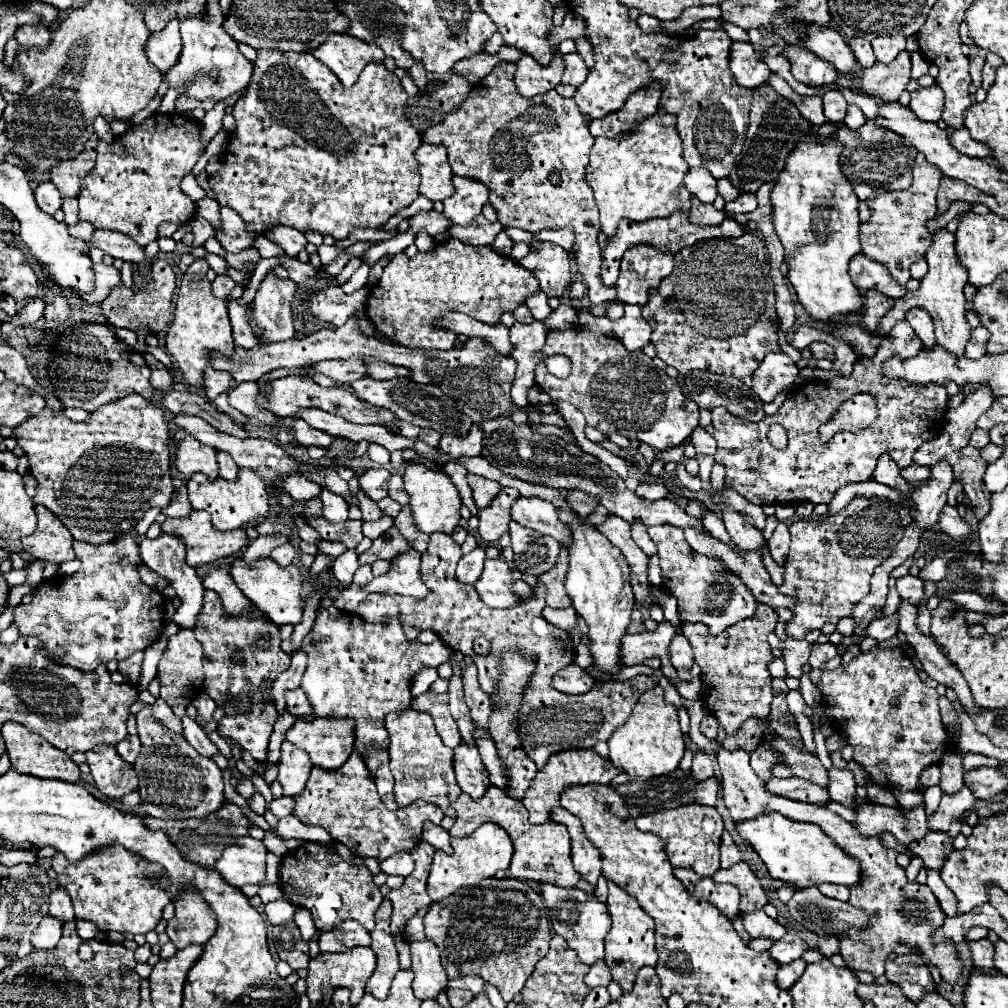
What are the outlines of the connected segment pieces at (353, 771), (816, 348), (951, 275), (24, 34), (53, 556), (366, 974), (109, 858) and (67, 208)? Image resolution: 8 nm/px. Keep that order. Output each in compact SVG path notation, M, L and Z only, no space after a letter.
M356 751L344 763L344 769L336 769L336 773L312 769L306 789L298 797L294 797L294 801L294 815L304 825L324 827L334 841L346 845L358 859L374 857L378 863L382 863L394 853L414 849L422 839L422 823L426 819L440 823L444 817L438 805L426 801L416 801L404 807L404 811L388 811L376 791L376 783L370 777L364 759Z
M812 343L810 351L812 351L812 357L808 361L810 367L816 367L820 359L834 359L834 349L828 343Z
M938 231L934 233L934 241L926 253L926 261L928 261L928 273L926 277L922 279L922 285L920 285L920 291L918 293L908 293L906 297L902 299L896 299L894 307L882 317L880 325L876 331L872 331L874 337L882 337L886 335L894 325L896 321L904 319L906 311L912 309L912 307L924 307L930 317L934 319L934 327L936 327L936 343L940 347L944 347L946 351L954 353L954 355L964 355L964 349L966 349L966 343L970 339L970 333L972 333L972 327L966 319L966 299L964 299L964 285L968 281L968 275L966 275L966 269L956 261L956 253L954 253L954 235L948 233L948 231Z
M22 25L16 31L16 41L24 49L30 49L30 47L48 47L50 37L52 37L50 29L42 27L42 25Z
M36 505L36 517L38 517L38 527L32 535L22 539L22 549L34 557L34 559L44 559L44 561L54 561L54 563L64 563L74 559L74 537L70 531L60 523L56 515L50 513L44 505Z
M370 947L350 949L346 953L320 953L318 957L310 959L306 983L308 983L308 997L312 999L312 1005L320 1005L324 995L330 989L338 989L338 987L350 989L352 991L352 1005L356 1005L364 995L366 981L370 979L374 967L376 967L376 955Z
M108 849L108 853L88 857L80 865L72 865L62 853L56 853L52 857L52 869L56 871L58 887L66 889L72 899L76 919L88 919L100 931L148 933L162 919L164 905L170 903L164 889L148 879L150 873L160 873L160 867L132 857L126 849Z
M64 199L62 211L66 215L66 219L64 219L66 225L76 225L80 221L78 219L78 199Z

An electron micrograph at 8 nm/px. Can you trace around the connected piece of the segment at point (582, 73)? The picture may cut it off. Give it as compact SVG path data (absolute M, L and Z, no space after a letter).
M568 53L562 57L564 61L564 77L562 77L562 83L570 83L574 87L578 87L580 83L584 83L586 75L588 75L588 69L582 61L582 57L578 53Z

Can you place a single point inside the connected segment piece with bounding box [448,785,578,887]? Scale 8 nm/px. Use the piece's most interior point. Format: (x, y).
(541, 852)

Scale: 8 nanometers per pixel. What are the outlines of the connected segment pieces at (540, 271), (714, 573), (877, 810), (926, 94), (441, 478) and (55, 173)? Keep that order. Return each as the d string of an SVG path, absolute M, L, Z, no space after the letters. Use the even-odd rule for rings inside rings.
M542 243L538 251L530 251L518 263L536 275L548 297L562 297L574 277L568 251L554 243Z
M654 525L648 527L650 539L656 543L658 557L660 557L660 567L662 567L662 579L664 587L678 599L678 613L680 621L698 621L708 625L710 633L722 633L728 625L734 625L742 619L748 619L756 613L756 599L740 581L728 583L728 577L718 571L718 565L704 555L694 555L692 557L692 547L684 541L682 529L676 529L674 525ZM720 577L720 583L716 581Z
M862 803L854 807L856 823L854 829L862 837L874 837L884 831L892 833L900 845L910 847L910 843L922 839L928 833L924 805L912 811L900 811L894 807Z
M938 85L918 87L910 95L912 95L910 107L922 121L938 121L940 119L942 109L944 109L944 93Z
M412 463L404 469L404 489L410 495L410 509L414 513L414 523L422 533L452 533L454 527L460 523L460 493L456 485L452 485L452 479L444 471L430 469L424 463Z
M92 135L88 145L84 147L84 151L80 153L80 157L76 157L72 161L64 161L50 171L50 175L52 175L50 181L56 185L56 189L60 191L62 197L78 197L80 195L82 179L94 169L96 141L98 141L98 137Z

